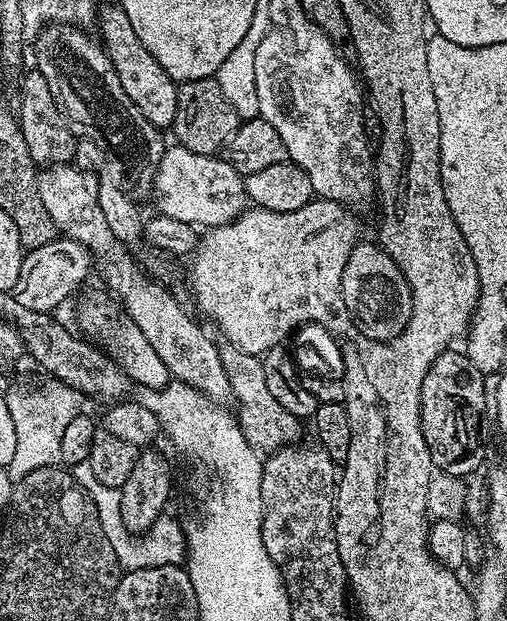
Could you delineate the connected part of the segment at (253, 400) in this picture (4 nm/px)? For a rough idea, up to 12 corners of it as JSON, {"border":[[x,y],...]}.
{"border":[[230,346],[239,429],[263,454],[300,443],[300,417],[265,386],[262,359]]}

